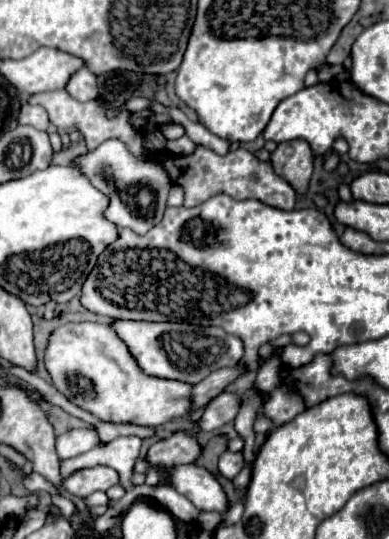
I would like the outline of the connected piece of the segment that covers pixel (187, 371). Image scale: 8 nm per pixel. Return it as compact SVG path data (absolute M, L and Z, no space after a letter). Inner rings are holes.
M113 321L115 333L129 345L147 375L199 383L213 369L229 367L243 357L243 343L221 327L199 327L191 323L149 323L149 321Z

